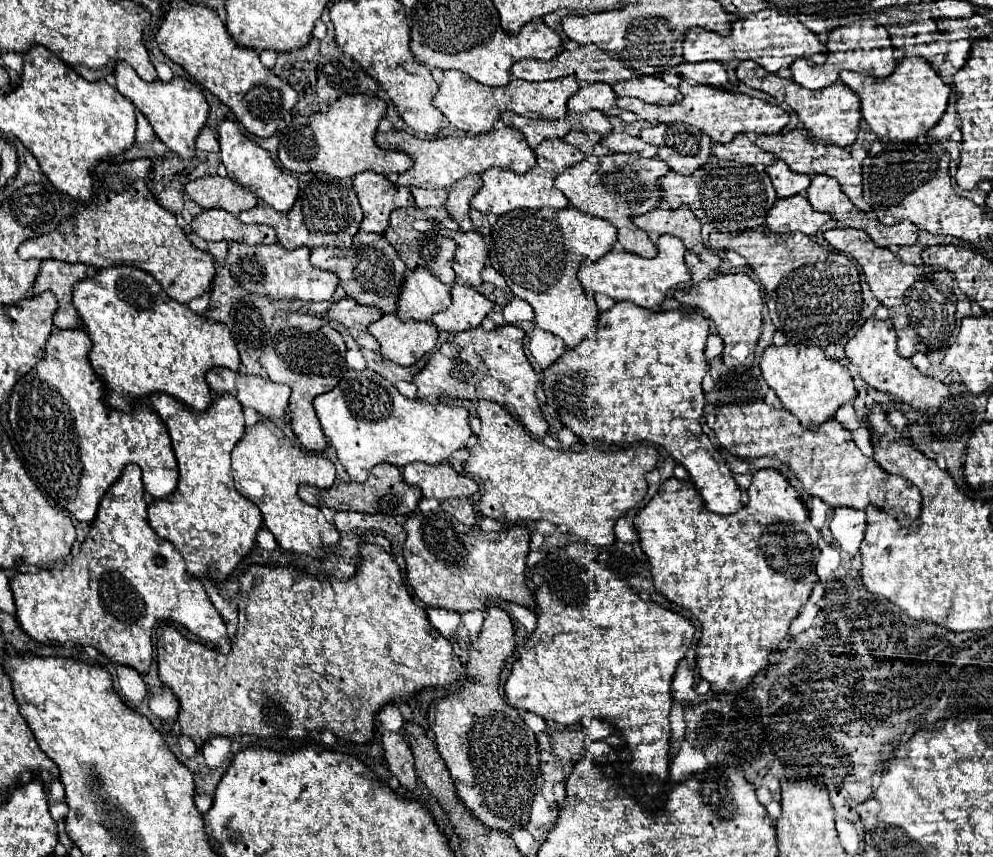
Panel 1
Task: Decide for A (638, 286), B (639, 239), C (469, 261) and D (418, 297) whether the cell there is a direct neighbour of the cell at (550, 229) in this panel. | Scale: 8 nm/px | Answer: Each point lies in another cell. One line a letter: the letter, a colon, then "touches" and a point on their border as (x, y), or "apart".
A: touches (590, 259)
B: touches (599, 217)
C: touches (487, 255)
D: apart

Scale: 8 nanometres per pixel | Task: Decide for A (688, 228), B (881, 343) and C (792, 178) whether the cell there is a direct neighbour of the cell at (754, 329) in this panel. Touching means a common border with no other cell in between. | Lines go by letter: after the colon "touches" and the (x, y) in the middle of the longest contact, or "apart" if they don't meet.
A: apart
B: apart
C: apart

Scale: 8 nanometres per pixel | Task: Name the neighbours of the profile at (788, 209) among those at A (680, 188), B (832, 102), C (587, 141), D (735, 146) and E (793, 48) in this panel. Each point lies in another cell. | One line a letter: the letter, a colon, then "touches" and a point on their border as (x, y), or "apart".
A: touches (768, 211)
B: apart
C: apart
D: apart
E: apart

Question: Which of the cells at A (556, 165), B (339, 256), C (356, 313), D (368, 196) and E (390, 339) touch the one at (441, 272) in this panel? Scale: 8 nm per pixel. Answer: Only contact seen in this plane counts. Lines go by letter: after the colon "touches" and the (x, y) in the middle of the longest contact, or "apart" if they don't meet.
A: apart
B: touches (396, 251)
C: apart
D: touches (392, 211)
E: apart

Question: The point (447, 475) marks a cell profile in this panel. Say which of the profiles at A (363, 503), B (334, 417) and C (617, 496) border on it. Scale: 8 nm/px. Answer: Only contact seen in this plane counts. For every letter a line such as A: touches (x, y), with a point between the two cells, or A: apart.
A: touches (411, 483)
B: touches (424, 462)
C: touches (471, 477)

